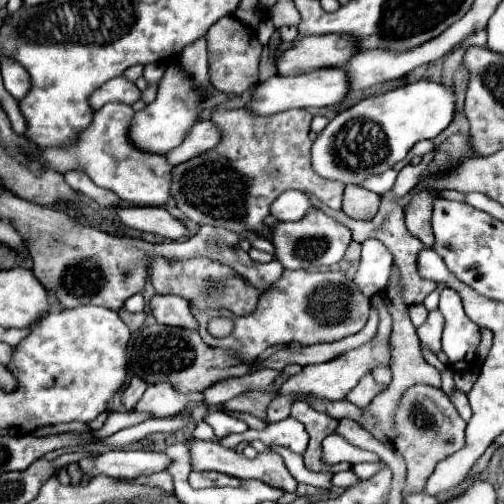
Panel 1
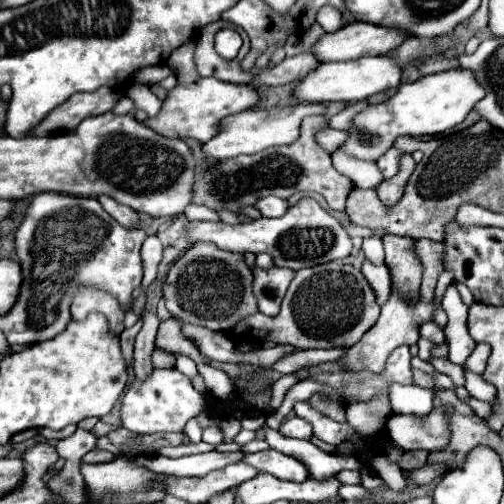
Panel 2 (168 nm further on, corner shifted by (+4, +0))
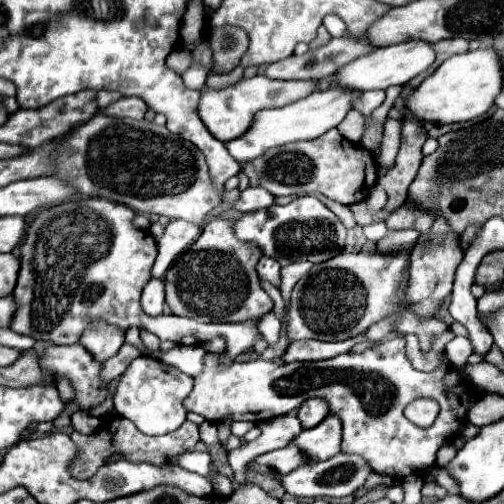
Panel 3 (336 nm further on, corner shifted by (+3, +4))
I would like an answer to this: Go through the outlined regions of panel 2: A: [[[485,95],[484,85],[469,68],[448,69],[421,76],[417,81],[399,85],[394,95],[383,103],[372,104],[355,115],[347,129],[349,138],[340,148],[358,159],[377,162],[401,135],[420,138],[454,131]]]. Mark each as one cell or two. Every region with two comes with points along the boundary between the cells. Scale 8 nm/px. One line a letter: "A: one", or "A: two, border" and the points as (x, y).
A: one

